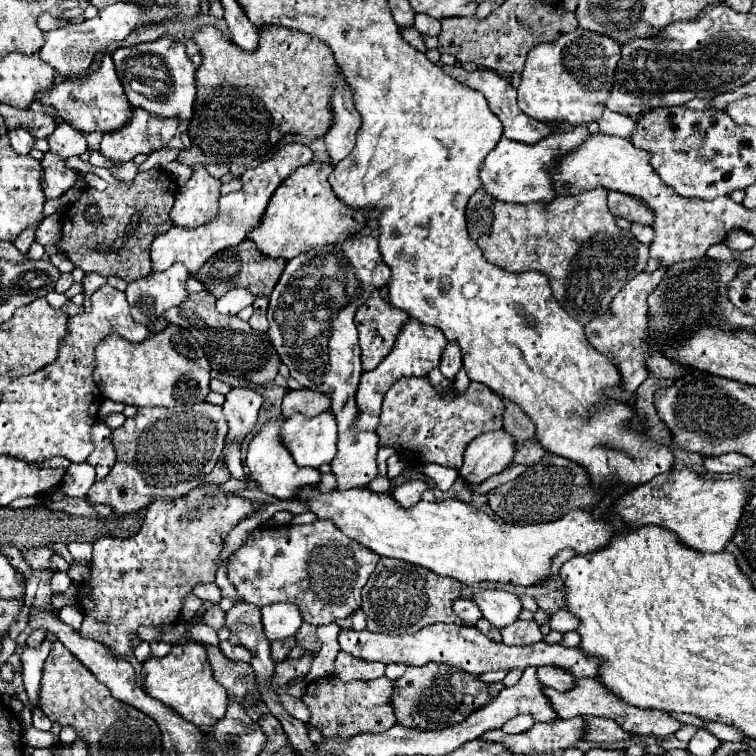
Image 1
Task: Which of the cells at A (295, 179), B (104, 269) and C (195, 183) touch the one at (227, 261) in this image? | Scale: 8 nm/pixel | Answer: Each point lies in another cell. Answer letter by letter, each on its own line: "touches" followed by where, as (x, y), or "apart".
A: touches (263, 253)
B: apart
C: apart

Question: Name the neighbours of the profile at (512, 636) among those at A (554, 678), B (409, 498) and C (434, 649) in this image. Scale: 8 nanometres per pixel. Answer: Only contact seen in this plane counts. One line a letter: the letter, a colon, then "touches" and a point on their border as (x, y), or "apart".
A: apart
B: apart
C: touches (521, 645)

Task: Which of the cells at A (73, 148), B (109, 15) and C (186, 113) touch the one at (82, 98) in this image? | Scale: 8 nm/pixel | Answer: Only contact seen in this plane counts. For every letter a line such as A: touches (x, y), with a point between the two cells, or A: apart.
A: touches (73, 126)
B: touches (75, 76)
C: touches (120, 81)

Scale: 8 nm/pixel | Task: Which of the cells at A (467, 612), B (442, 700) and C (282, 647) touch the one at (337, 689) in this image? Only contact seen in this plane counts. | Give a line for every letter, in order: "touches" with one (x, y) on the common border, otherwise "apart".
A: apart
B: touches (391, 704)
C: apart

